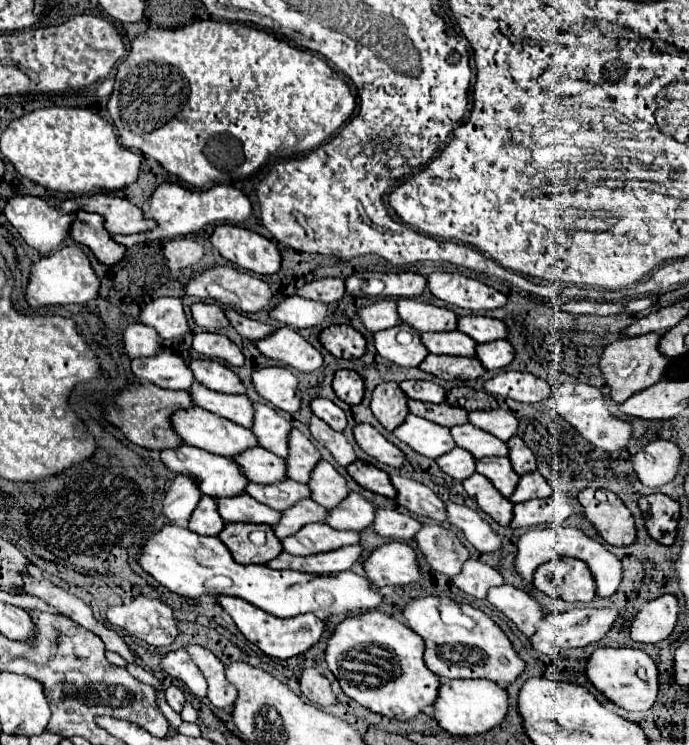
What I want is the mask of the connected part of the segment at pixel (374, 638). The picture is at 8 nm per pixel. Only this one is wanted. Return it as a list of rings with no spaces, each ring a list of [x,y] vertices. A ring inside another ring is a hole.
[[[379,610],[335,624],[325,646],[325,662],[349,698],[389,718],[409,720],[437,698],[439,680],[423,664],[423,640],[409,626]]]

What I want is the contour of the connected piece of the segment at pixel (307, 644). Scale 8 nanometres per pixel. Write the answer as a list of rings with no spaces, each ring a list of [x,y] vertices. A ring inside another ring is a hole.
[[[217,596],[217,602],[233,618],[239,632],[251,644],[255,644],[261,652],[265,652],[267,656],[273,656],[273,658],[281,658],[281,660],[293,658],[297,654],[309,650],[323,636],[323,622],[313,614],[299,614],[293,618],[277,618],[277,616],[271,616],[271,614],[259,610],[257,606],[241,600],[241,598],[235,598],[235,596]]]

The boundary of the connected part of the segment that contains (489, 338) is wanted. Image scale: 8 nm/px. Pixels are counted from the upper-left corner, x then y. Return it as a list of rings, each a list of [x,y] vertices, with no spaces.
[[[461,316],[457,320],[457,330],[471,336],[477,344],[501,340],[507,336],[505,324],[489,316]]]

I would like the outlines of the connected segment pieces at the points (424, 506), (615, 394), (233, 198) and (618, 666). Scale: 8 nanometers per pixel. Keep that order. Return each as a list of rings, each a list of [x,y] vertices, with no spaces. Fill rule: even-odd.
[[[397,474],[391,476],[391,484],[397,490],[395,500],[397,500],[399,506],[407,508],[413,514],[429,516],[437,522],[445,520],[445,516],[447,516],[445,514],[445,504],[437,498],[437,494],[431,488],[427,488],[427,486],[415,482],[415,480],[397,476]]]
[[[655,332],[645,334],[645,336],[635,336],[635,338],[621,338],[603,350],[599,368],[601,368],[601,374],[603,374],[609,390],[611,390],[609,396],[613,402],[621,404],[629,396],[641,392],[641,390],[645,390],[661,380],[669,360],[657,352],[659,338],[661,338],[661,334],[655,334]]]
[[[163,182],[155,188],[155,192],[151,194],[149,200],[149,212],[147,218],[153,218],[157,222],[155,230],[149,232],[141,232],[141,234],[129,234],[129,236],[119,236],[113,234],[111,238],[117,244],[123,246],[135,246],[139,242],[147,242],[147,240],[157,240],[157,238],[173,238],[173,236],[185,236],[185,234],[193,234],[197,230],[201,230],[205,224],[241,224],[243,220],[247,220],[247,216],[251,214],[251,202],[249,198],[227,184],[215,184],[209,190],[189,190],[183,188],[179,184],[171,184],[171,182]]]
[[[599,648],[587,658],[585,676],[607,700],[611,700],[615,706],[621,706],[625,710],[643,712],[655,704],[659,688],[659,670],[643,650]]]

